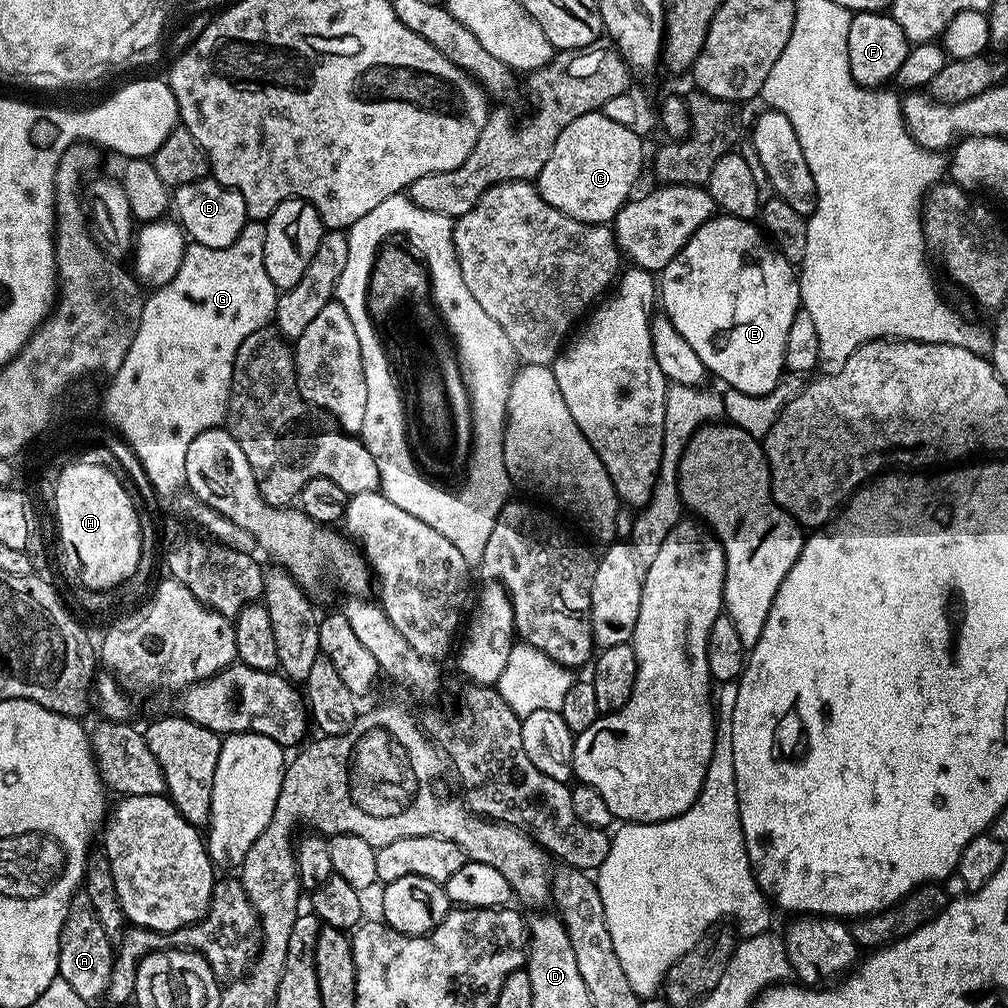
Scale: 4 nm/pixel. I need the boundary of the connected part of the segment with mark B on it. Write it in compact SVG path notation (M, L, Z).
M211 178L175 188L172 192L171 207L187 239L193 244L211 248L230 246L242 234L245 224L249 223L246 202L242 202L242 194L238 194L232 188L222 186L217 180Z

